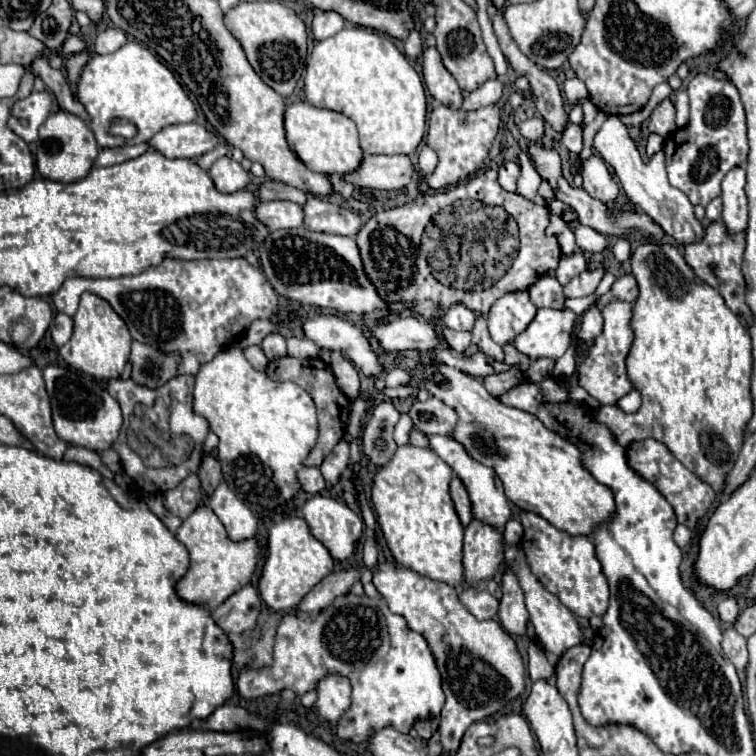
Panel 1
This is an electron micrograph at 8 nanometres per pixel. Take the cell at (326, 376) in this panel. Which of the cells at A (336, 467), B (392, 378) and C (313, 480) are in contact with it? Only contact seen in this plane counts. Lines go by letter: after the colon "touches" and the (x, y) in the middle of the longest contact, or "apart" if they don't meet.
A: touches (330, 451)
B: apart
C: touches (312, 465)

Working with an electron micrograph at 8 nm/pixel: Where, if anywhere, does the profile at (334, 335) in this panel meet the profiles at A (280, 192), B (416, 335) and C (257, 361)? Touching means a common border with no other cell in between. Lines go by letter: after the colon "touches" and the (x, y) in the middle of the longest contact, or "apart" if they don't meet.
A: apart
B: touches (376, 345)
C: apart

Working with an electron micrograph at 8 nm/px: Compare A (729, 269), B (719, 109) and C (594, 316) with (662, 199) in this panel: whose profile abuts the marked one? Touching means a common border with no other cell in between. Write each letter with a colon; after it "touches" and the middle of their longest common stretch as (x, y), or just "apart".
A: touches (697, 240)
B: touches (671, 184)
C: apart

